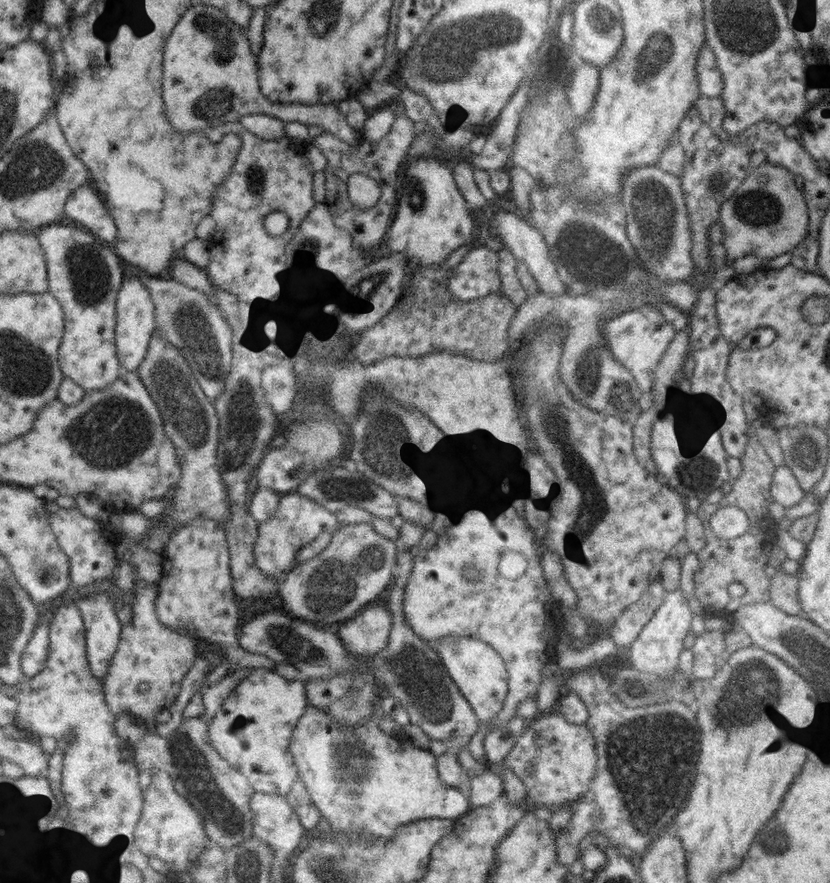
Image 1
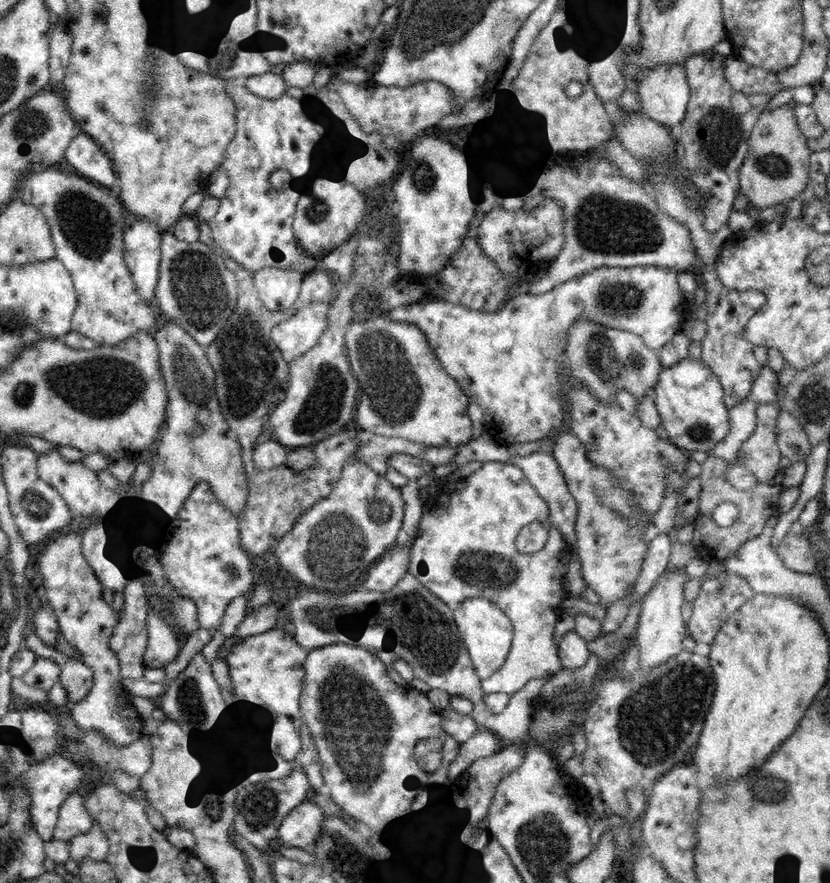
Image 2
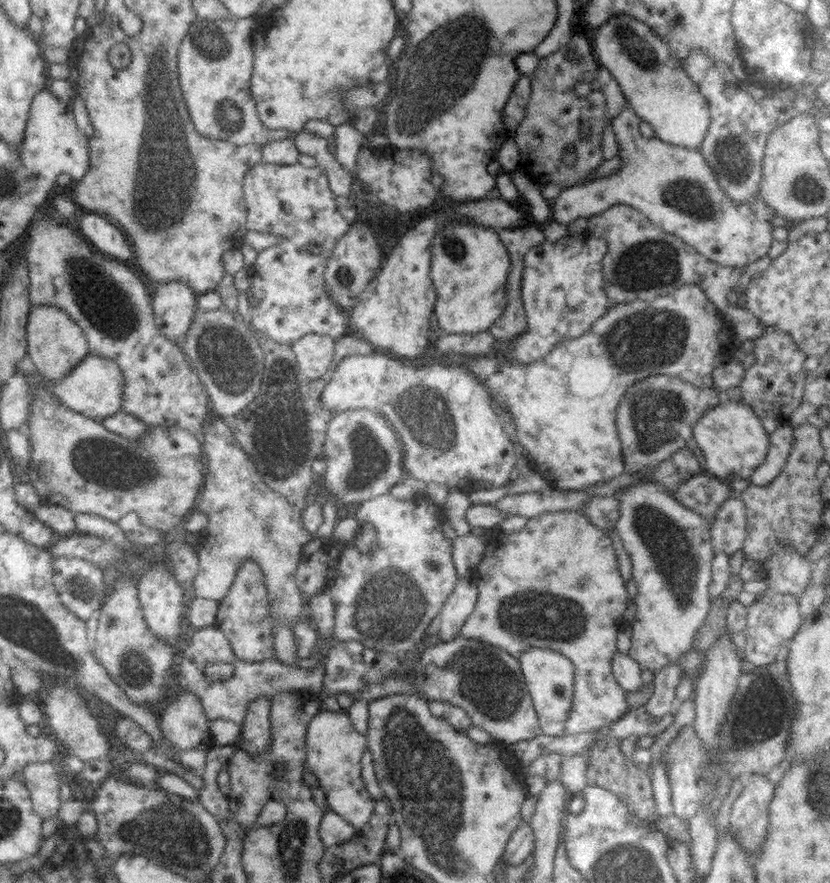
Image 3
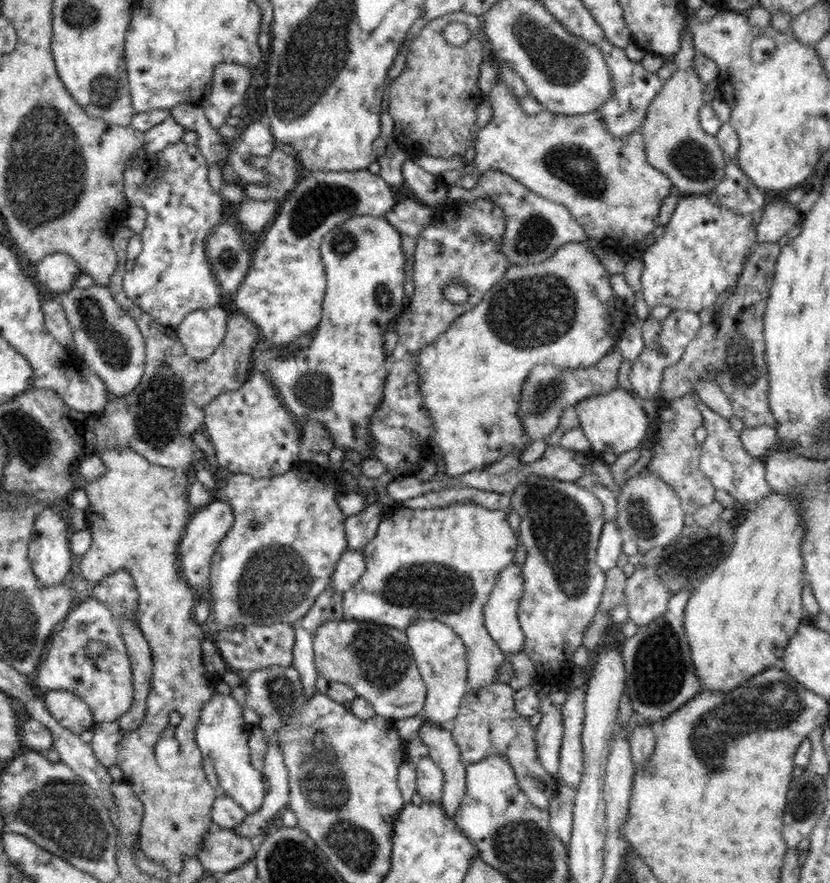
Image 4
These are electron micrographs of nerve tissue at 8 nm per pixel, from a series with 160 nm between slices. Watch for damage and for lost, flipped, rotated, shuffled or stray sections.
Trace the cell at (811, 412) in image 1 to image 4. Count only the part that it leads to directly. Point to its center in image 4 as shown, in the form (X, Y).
(703, 249)

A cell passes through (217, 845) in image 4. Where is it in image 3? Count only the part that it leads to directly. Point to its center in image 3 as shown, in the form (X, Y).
(363, 882)

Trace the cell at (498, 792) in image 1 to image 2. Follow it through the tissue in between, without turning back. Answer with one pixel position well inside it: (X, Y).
(483, 744)

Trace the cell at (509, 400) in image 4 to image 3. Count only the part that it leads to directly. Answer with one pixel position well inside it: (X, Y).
(564, 408)

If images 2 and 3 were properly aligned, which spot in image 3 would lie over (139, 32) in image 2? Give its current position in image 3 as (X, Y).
(147, 112)

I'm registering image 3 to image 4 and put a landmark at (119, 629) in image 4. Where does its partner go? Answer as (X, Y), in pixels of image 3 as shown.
(235, 648)

